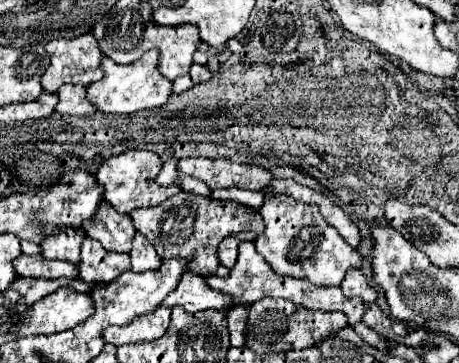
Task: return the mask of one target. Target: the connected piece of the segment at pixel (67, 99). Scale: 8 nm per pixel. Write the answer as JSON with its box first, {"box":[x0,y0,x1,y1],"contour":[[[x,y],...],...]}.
{"box":[55,85,97,115],"contour":[[[61,85],[57,95],[59,103],[55,109],[61,115],[91,115],[97,111],[97,107],[87,99],[85,85]]]}

